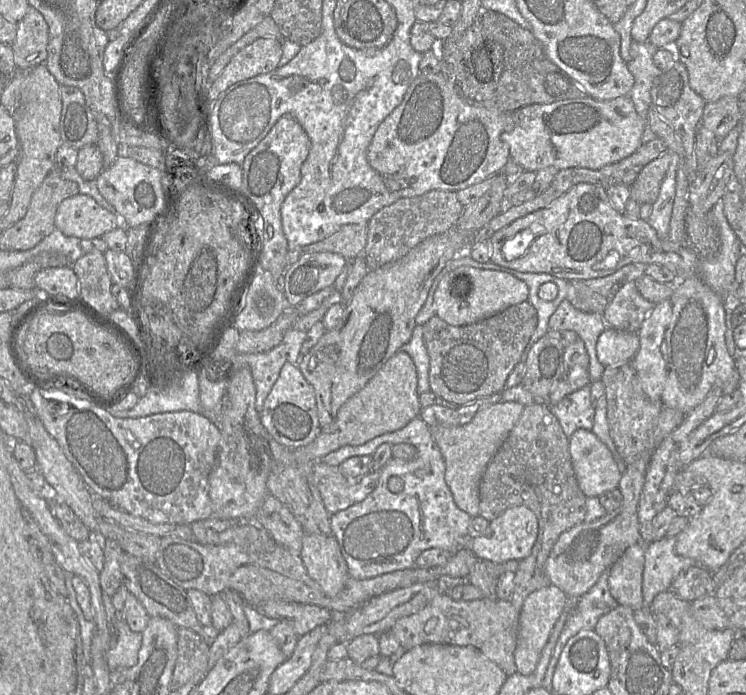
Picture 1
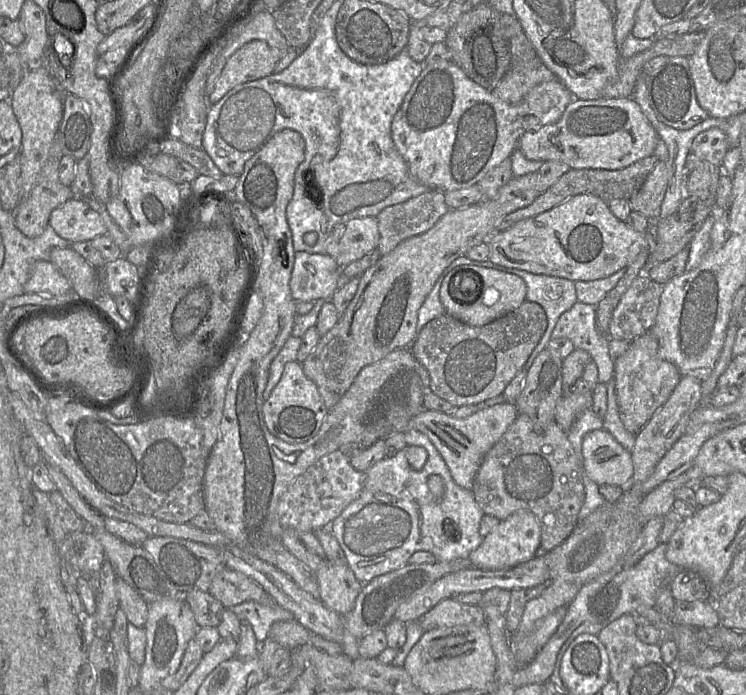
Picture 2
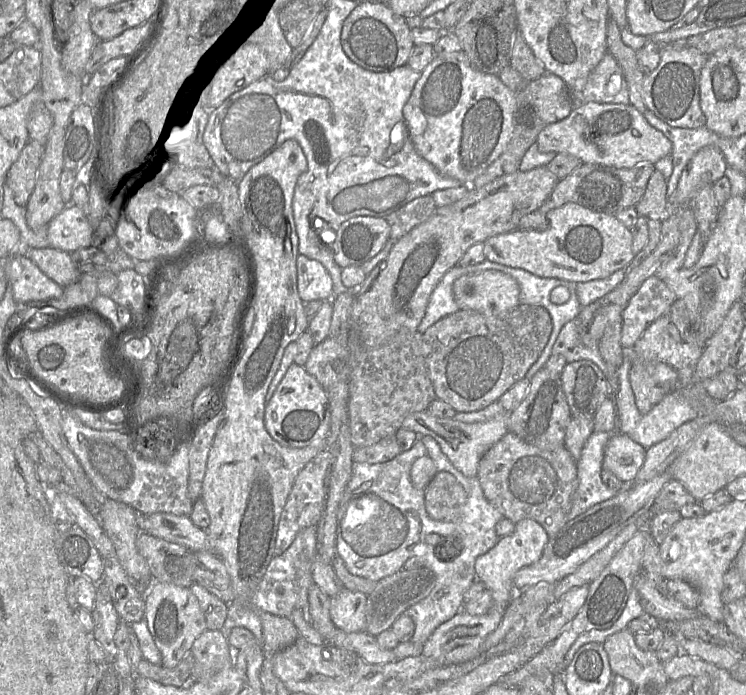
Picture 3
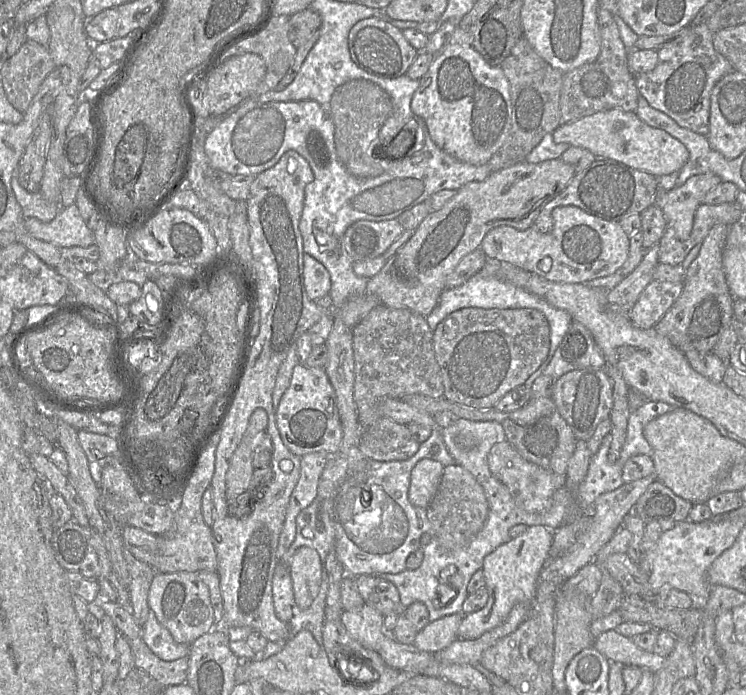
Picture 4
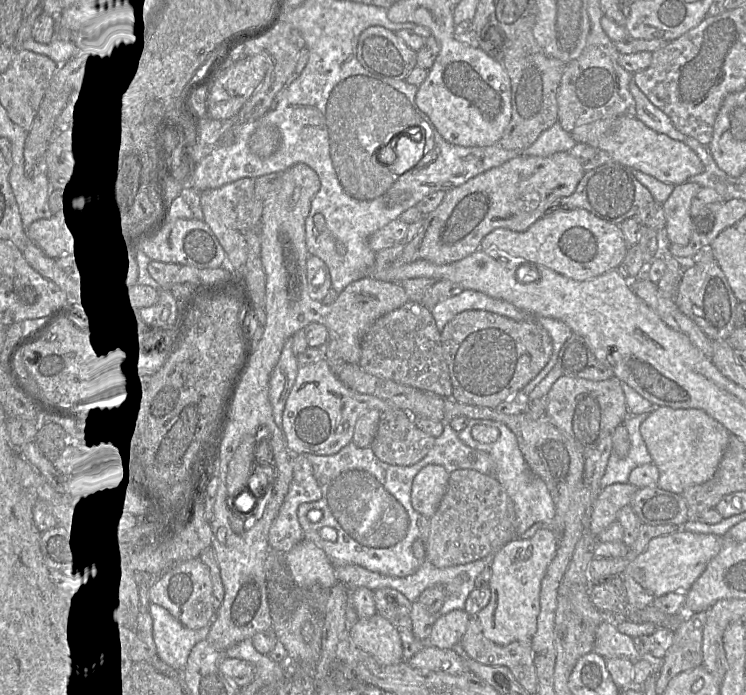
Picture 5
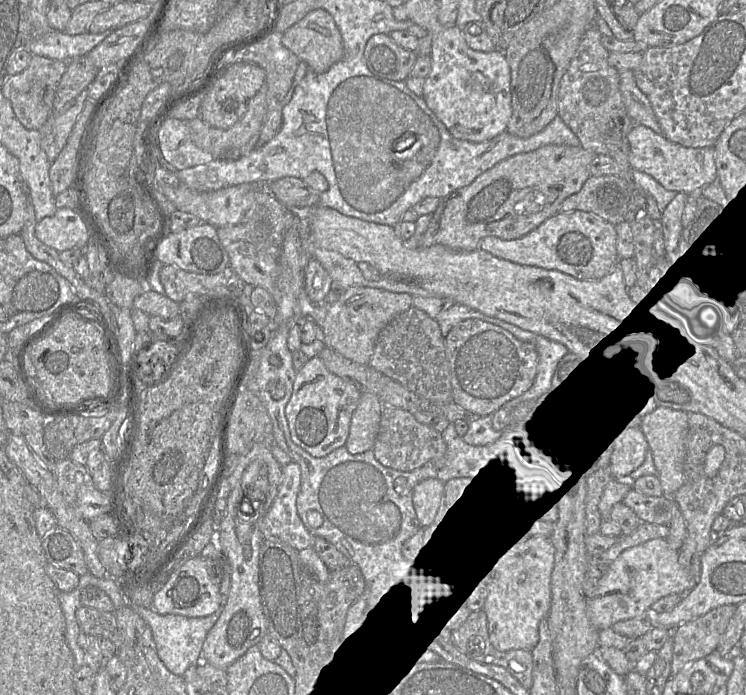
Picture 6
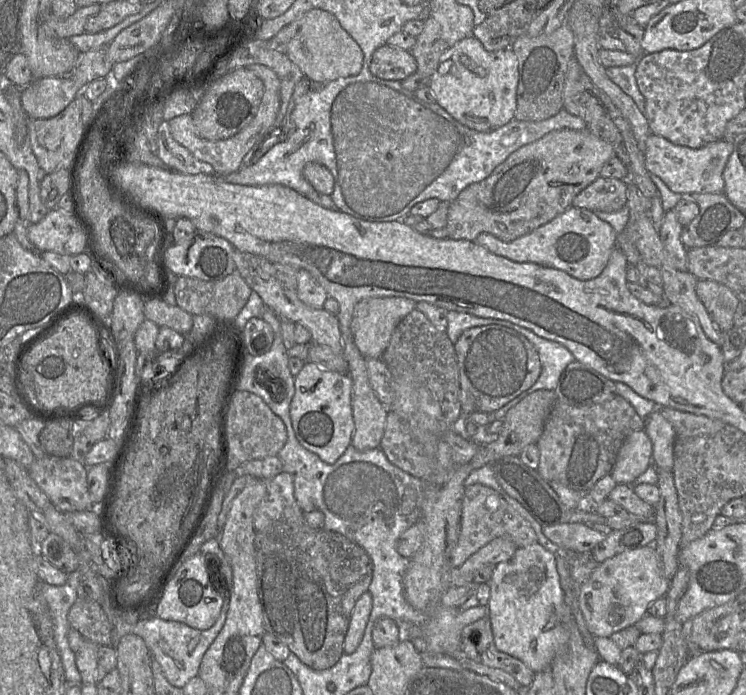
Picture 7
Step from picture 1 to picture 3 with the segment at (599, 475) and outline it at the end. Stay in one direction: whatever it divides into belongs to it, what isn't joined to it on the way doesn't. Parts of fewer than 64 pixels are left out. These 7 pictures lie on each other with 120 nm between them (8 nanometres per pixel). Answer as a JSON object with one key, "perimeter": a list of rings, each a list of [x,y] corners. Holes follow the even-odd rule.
{"perimeter":[[[612,433],[604,450],[603,469],[611,471],[623,483],[631,483],[642,467],[646,449],[628,435]]]}

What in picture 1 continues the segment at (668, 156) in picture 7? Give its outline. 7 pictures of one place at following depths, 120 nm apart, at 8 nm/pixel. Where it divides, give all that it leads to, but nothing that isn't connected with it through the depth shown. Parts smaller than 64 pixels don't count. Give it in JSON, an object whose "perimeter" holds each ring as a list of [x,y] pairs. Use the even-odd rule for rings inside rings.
{"perimeter":[[[629,95],[608,101],[599,101],[587,96],[550,104],[531,104],[513,111],[512,121],[514,121],[514,128],[511,131],[504,131],[501,140],[509,145],[510,159],[520,165],[524,171],[530,172],[537,172],[547,167],[554,167],[558,170],[597,169],[620,161],[641,146],[642,134],[647,126],[647,118],[641,117],[636,112]]]}

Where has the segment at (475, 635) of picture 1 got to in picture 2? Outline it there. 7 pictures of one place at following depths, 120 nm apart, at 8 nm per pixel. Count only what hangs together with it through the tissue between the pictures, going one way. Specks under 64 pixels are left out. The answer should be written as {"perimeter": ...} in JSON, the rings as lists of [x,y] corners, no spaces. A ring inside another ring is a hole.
{"perimeter":[[[449,597],[422,615],[419,623],[424,631],[457,625],[484,625],[485,615],[479,604],[467,604]]]}

